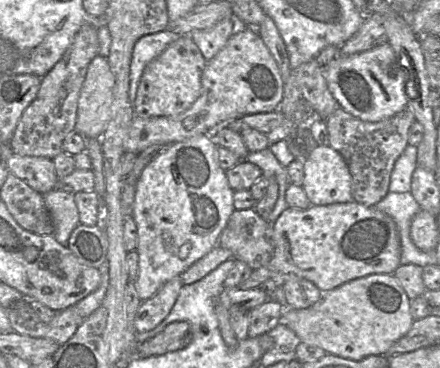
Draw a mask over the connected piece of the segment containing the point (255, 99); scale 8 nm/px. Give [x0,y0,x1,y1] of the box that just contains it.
[124,25,285,154]

